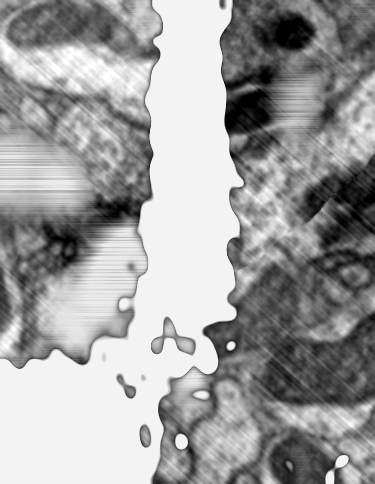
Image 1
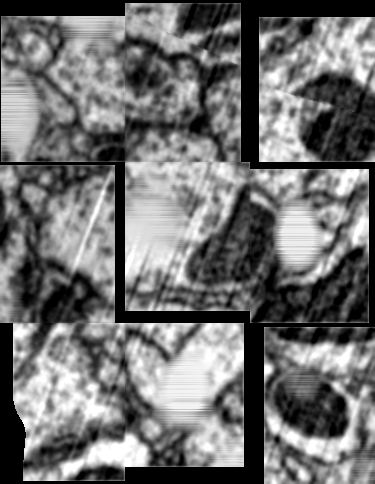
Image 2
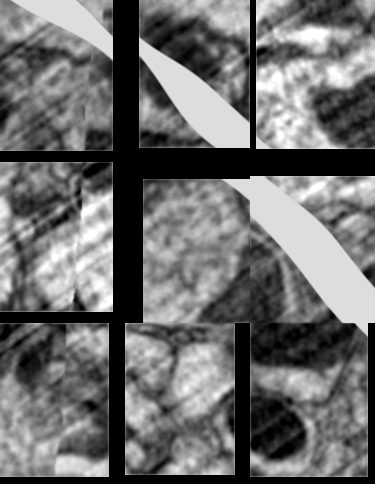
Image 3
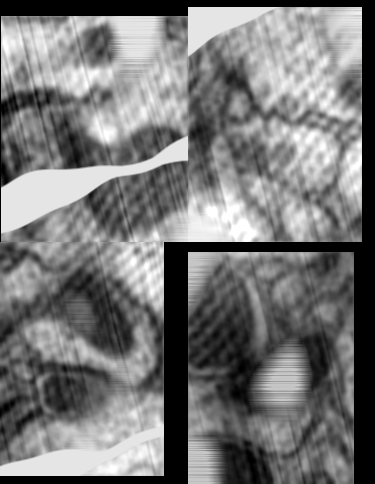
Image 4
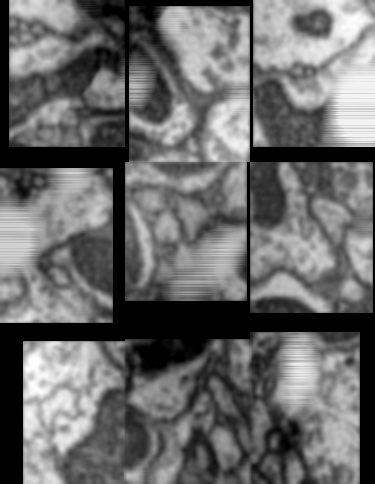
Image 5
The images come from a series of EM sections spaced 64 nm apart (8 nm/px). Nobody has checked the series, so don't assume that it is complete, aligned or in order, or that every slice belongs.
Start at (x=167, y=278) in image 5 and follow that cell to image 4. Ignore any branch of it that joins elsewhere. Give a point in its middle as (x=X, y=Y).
(x=278, y=336)

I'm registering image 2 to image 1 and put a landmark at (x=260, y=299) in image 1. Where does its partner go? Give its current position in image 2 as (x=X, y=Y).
(x=246, y=223)

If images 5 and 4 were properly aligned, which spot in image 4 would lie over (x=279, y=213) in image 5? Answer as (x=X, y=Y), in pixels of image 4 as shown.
(x=215, y=188)

